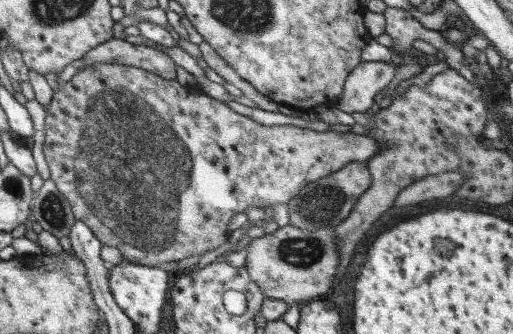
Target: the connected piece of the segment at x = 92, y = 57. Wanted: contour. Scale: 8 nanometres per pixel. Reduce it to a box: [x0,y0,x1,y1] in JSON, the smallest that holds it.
[82,37,176,79]

